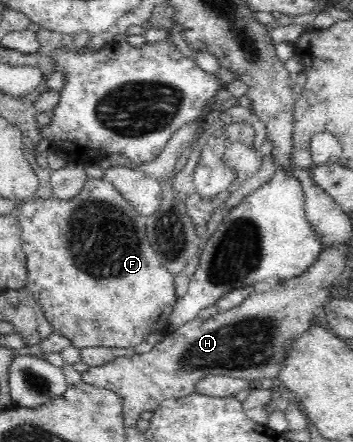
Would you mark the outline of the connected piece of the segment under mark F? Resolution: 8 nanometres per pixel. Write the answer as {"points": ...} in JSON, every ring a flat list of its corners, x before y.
{"points":[[88,179,79,195,73,199,41,199,35,198,28,200,20,205,16,213,18,221,22,228,22,250,26,254,28,277,26,287,32,292,36,303,40,306,47,321,53,327,52,331,58,333,72,341,74,347,78,349,105,347,105,348,122,348,136,347,144,343,148,335,154,332,167,331,169,315,173,310,177,297,174,292,174,276,158,260,150,240,147,238,146,216,140,215,130,202,116,190,112,183,104,179]]}

